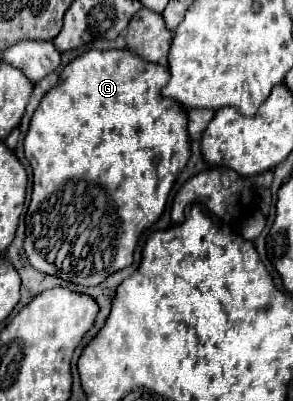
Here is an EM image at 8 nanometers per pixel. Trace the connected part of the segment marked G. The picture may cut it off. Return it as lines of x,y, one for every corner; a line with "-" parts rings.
127,48
125,50
89,50
81,56
77,56
73,62
69,62
65,66
65,70
61,72
59,84
43,96
41,104
37,106
37,110
31,118
29,132
25,136
25,158
29,160
29,164
33,168
33,194
31,194
29,210
25,214
25,228
27,228
25,230
25,254
35,270
65,278
67,282
73,282
73,284
99,286
107,276
131,266
139,236
143,234
145,228
155,224
157,218
163,214
169,192
173,188
173,182
179,176
179,172
187,166
189,156
191,156
185,108
177,100
161,96
161,88
167,86
169,78
171,78
171,74
165,66
147,62
141,56
137,56
135,52
129,52

